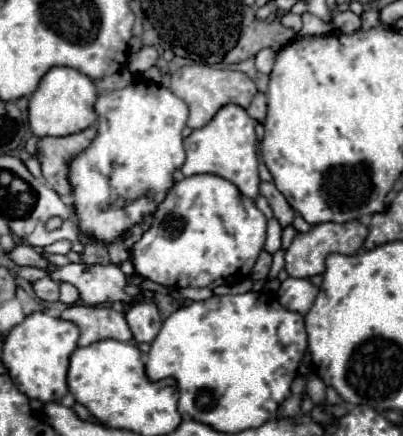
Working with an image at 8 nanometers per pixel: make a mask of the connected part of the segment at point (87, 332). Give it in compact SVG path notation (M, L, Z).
M73 304L67 310L63 310L61 318L71 320L73 324L79 326L81 330L79 346L89 346L105 338L113 338L121 342L129 342L133 338L123 312L117 312L113 308Z

